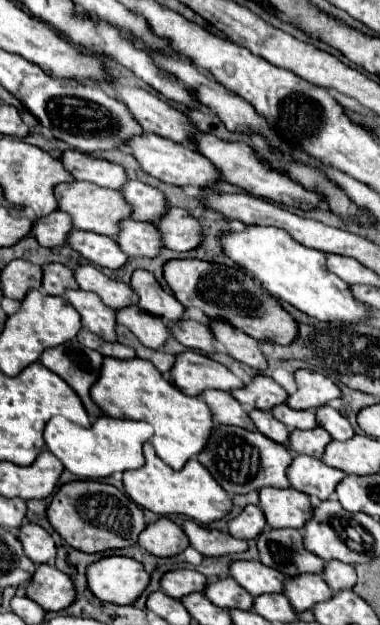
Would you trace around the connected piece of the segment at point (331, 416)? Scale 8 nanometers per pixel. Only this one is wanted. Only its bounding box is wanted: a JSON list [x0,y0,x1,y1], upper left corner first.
[315,406,355,440]

